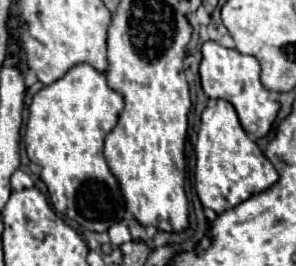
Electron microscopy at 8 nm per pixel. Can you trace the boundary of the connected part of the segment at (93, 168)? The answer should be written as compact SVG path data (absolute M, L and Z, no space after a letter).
M90 64L74 66L66 76L38 90L30 104L30 118L24 134L28 158L42 168L40 178L48 188L54 210L92 232L106 232L114 222L120 222L126 212L120 186L102 156L104 138L118 124L122 108L124 108L122 96L110 90L106 84L106 76L94 70Z

